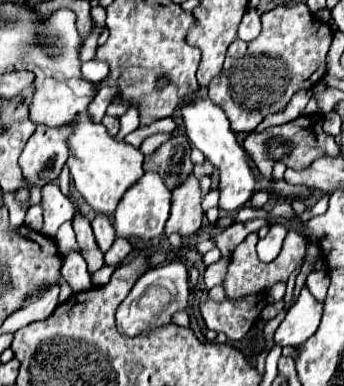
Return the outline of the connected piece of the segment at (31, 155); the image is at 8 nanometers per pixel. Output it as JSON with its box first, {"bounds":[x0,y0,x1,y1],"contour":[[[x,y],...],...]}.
{"bounds":[19,125,71,187],"contour":[[[37,125],[35,133],[29,137],[19,157],[19,165],[29,183],[43,187],[45,183],[51,183],[53,179],[59,177],[61,167],[65,165],[71,153],[67,149],[69,133],[71,133],[71,127]]]}

